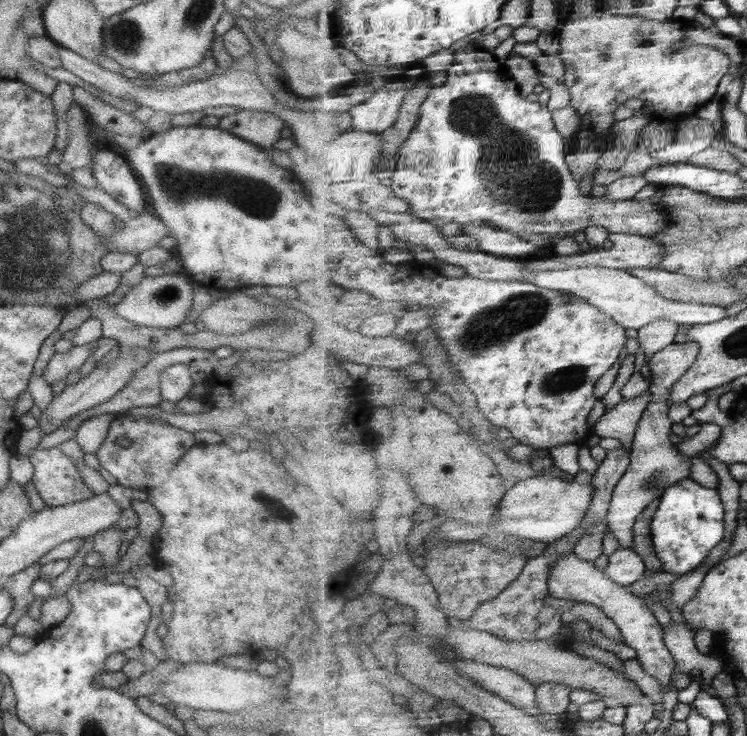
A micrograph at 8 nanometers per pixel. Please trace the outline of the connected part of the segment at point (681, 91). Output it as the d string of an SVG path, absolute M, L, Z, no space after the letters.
M601 10L597 14L575 15L575 18L566 20L571 26L559 35L564 46L559 50L559 57L567 67L564 78L571 96L569 106L573 107L581 117L578 129L571 135L569 152L566 154L569 169L577 178L597 171L595 167L597 160L605 144L609 143L611 128L617 121L613 115L629 99L647 100L655 117L677 122L693 116L700 108L711 103L713 96L717 94L719 82L725 78L725 74L729 74L729 66L731 66L729 56L713 46L690 45L673 50L673 44L681 43L687 34L688 22L681 19L673 18L667 22L659 22L659 20L639 18L637 14L623 16Z

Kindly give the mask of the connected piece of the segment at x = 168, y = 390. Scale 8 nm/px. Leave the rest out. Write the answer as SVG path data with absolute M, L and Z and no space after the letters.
M171 364L160 374L157 380L157 388L160 391L162 400L177 403L186 396L192 386L191 372L185 364Z

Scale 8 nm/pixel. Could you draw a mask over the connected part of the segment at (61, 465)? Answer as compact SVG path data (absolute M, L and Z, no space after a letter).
M58 448L37 450L28 458L34 469L31 482L49 508L81 502L93 496L93 492L80 480L75 463Z

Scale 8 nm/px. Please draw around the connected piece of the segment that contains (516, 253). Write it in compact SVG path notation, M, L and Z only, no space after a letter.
M471 221L462 225L462 234L475 238L482 245L482 250L499 257L521 258L533 254L539 246L527 239L514 235L510 231L497 229L495 226Z

